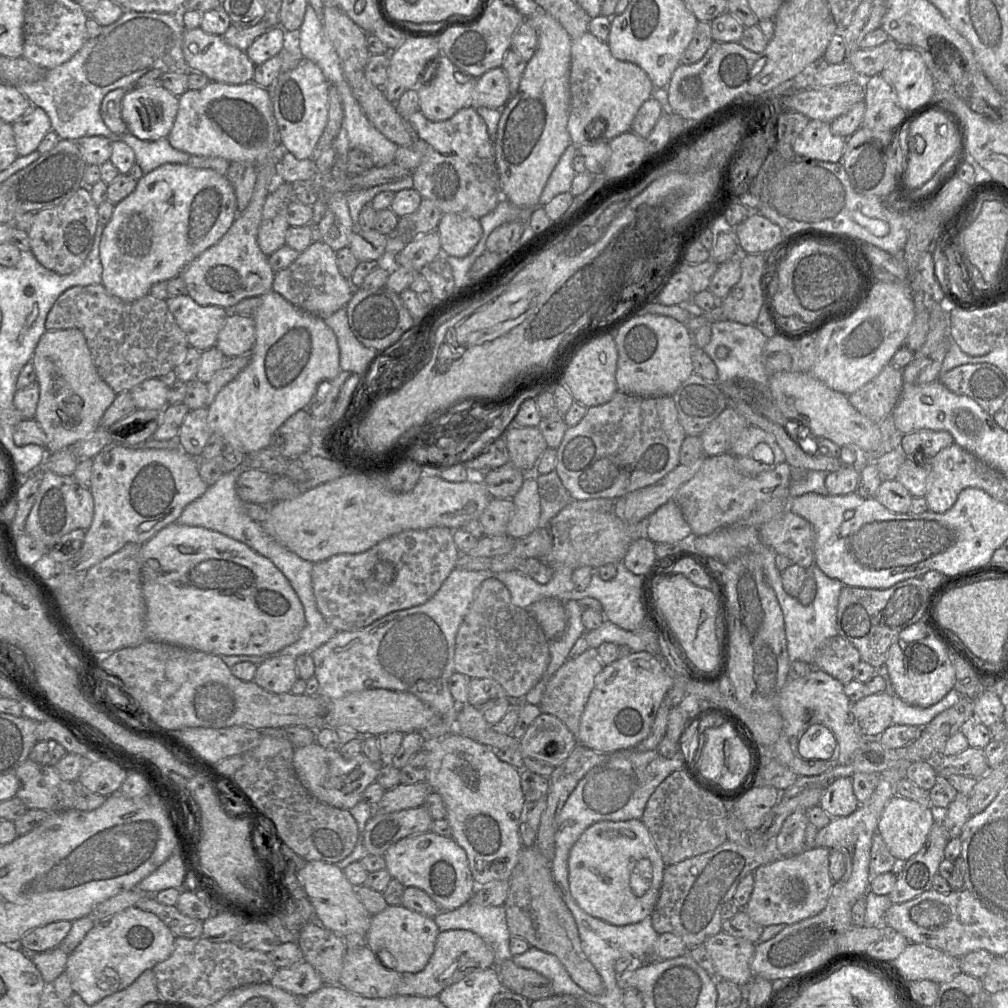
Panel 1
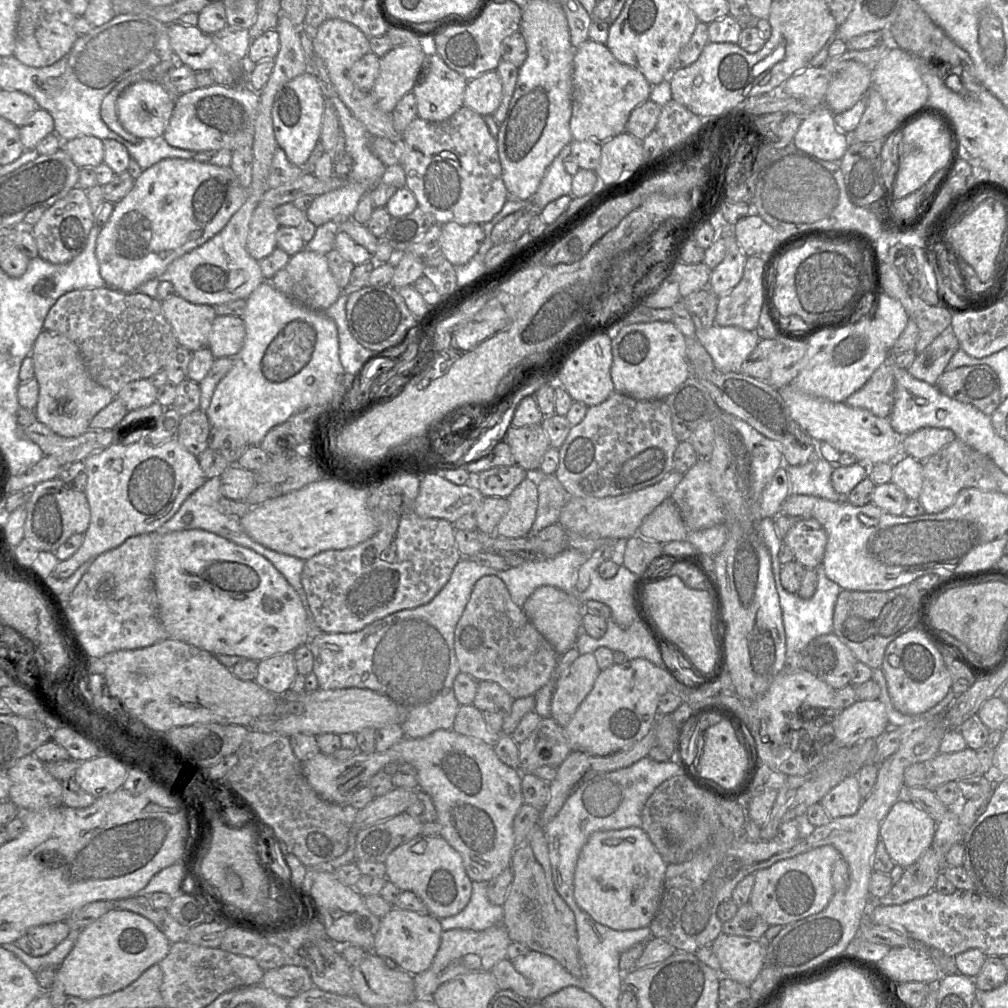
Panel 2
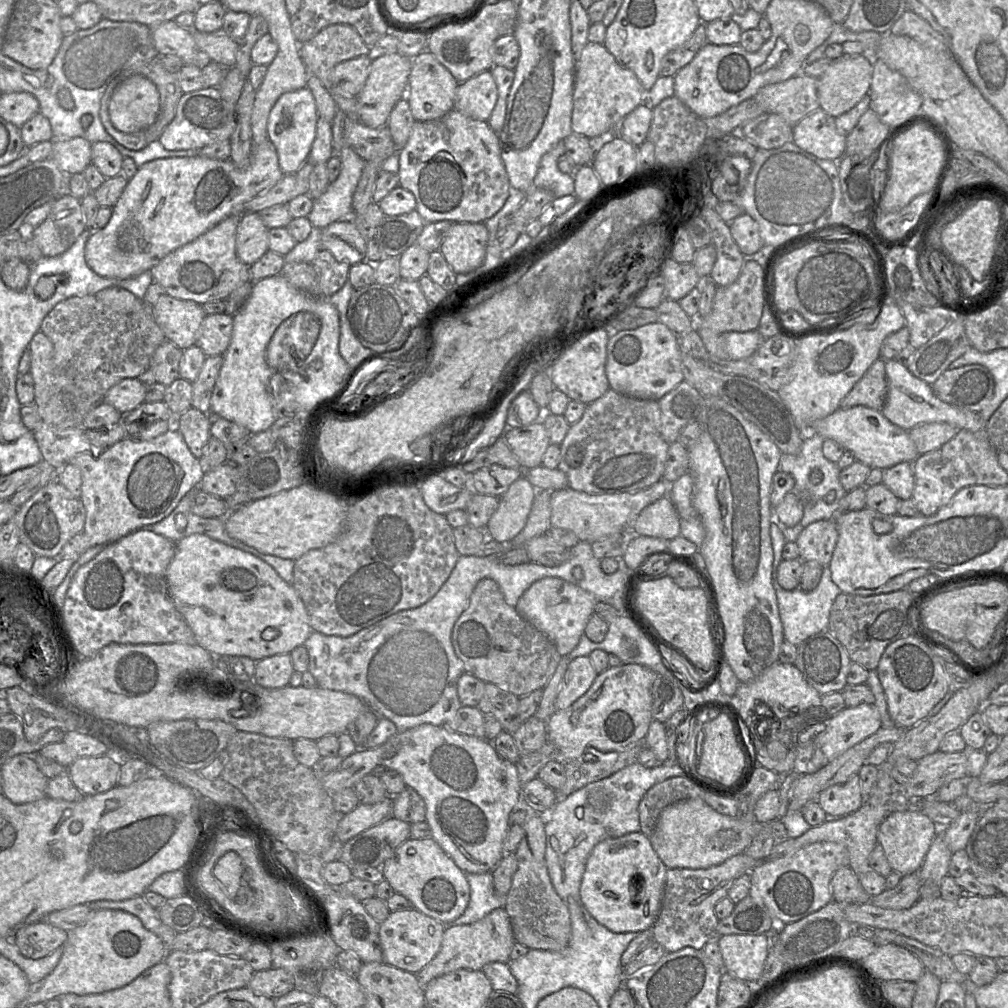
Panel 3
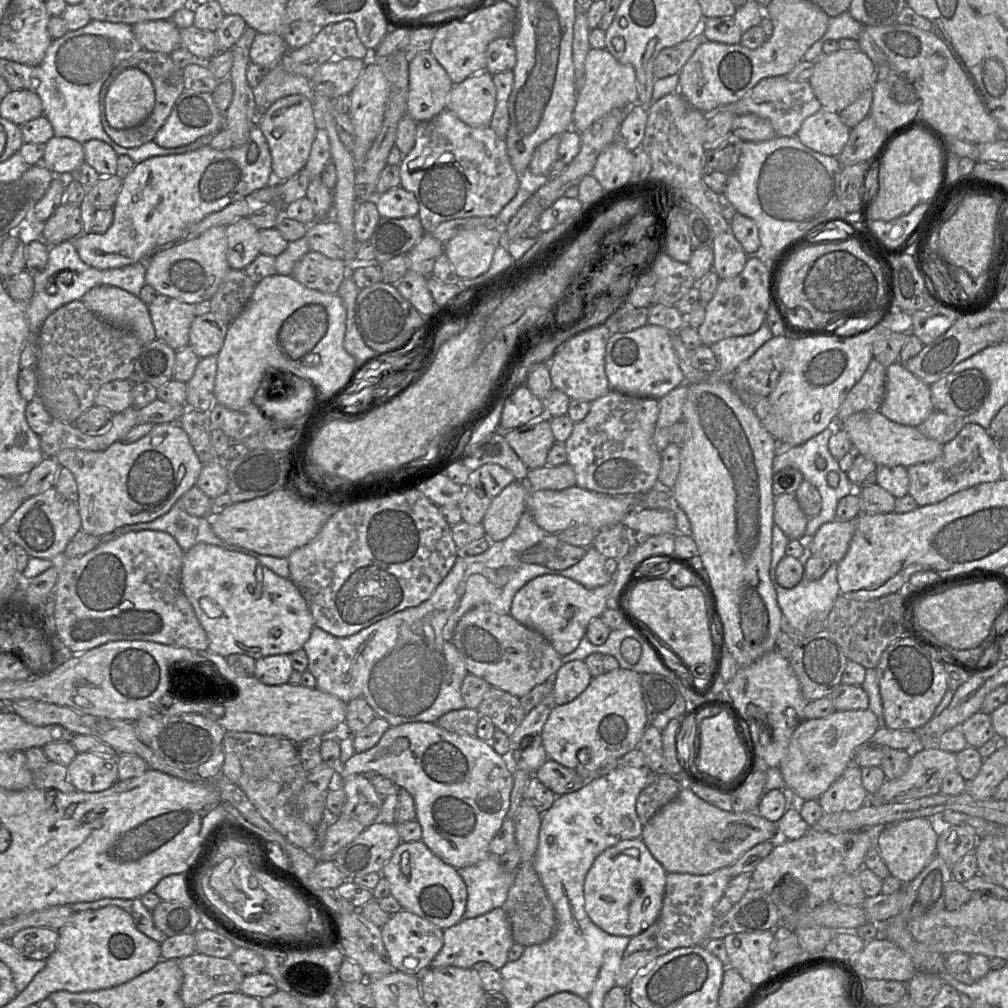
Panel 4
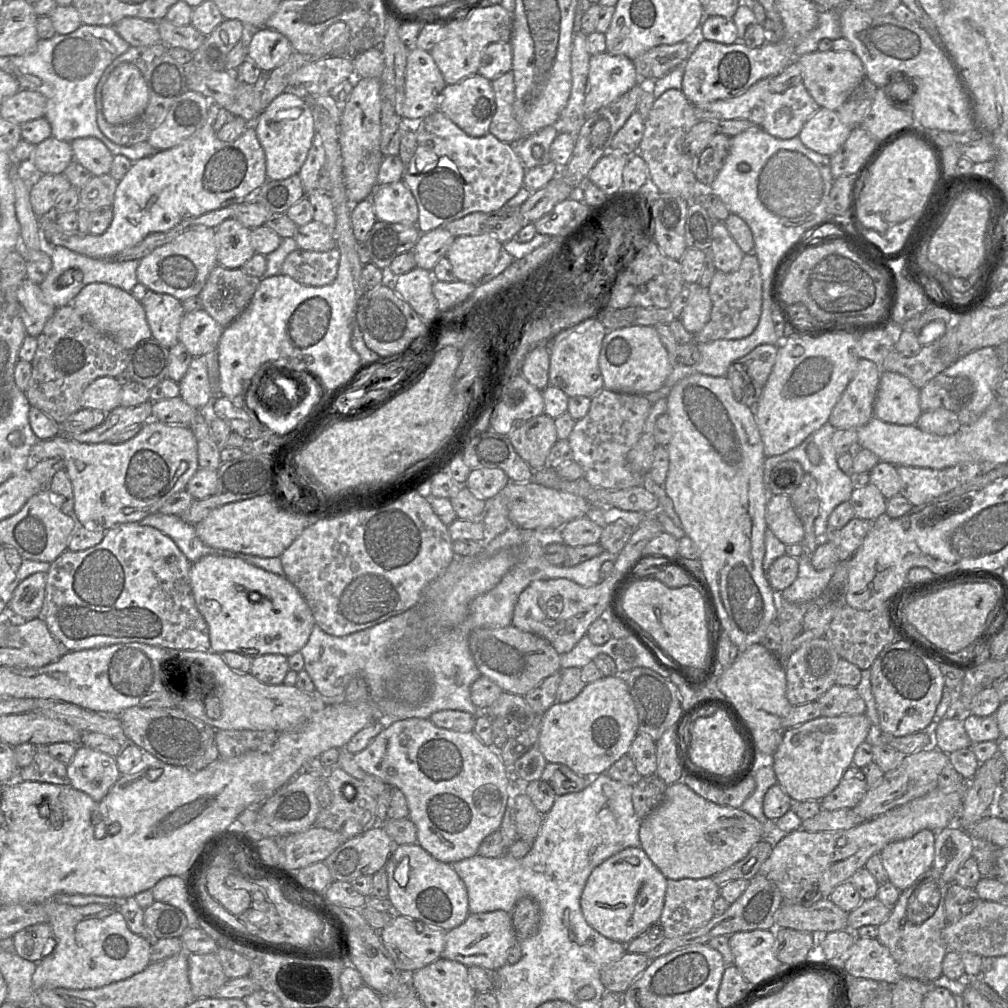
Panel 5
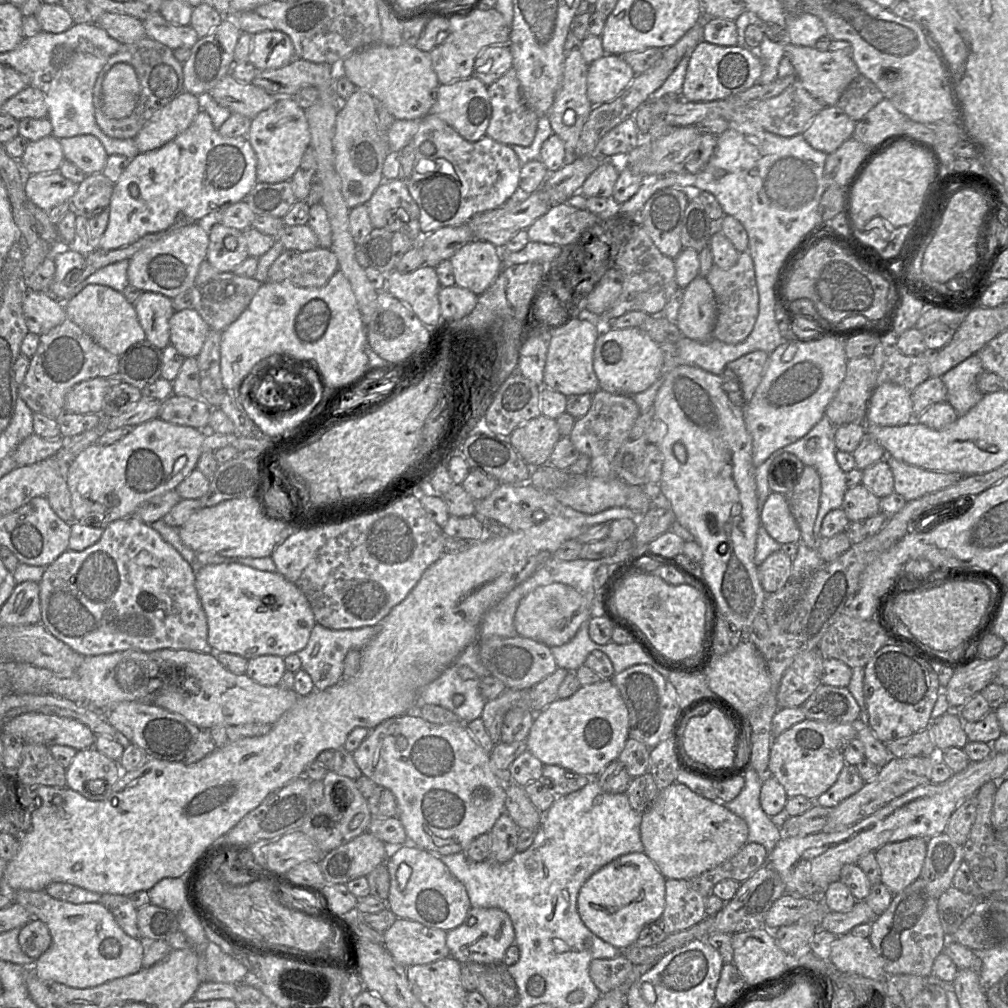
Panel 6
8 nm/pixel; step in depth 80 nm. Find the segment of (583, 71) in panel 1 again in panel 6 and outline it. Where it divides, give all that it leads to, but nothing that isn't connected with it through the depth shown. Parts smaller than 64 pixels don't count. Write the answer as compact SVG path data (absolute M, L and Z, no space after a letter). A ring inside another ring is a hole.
M605 54L588 67L587 96L593 106L610 102L632 82L636 73L619 55Z

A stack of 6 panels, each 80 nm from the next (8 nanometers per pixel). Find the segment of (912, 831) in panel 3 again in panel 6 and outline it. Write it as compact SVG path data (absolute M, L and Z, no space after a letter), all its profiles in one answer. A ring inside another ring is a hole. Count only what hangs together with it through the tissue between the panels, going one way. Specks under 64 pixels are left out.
M914 837L887 843L875 852L882 883L894 895L920 877L927 854L927 841L922 837Z

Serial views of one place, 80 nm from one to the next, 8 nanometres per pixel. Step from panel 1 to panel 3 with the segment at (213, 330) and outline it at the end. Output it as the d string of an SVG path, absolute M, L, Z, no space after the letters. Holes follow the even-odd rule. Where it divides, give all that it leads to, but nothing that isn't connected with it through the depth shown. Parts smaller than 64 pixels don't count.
M163 295L152 309L154 319L167 341L182 351L196 345L198 332L206 317L201 305Z

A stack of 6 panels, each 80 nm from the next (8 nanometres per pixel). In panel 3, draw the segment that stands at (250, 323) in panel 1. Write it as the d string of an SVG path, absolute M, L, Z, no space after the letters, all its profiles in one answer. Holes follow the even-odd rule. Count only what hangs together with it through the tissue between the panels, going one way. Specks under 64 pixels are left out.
M207 315L198 332L196 346L206 357L222 356L227 350L233 329L233 316Z

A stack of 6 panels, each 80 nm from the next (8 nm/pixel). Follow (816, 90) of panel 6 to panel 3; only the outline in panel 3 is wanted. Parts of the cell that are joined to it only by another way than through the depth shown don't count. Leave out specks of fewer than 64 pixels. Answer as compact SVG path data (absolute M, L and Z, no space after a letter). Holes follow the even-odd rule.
M868 54L842 55L832 59L827 70L817 78L820 109L836 118L869 95L873 60Z

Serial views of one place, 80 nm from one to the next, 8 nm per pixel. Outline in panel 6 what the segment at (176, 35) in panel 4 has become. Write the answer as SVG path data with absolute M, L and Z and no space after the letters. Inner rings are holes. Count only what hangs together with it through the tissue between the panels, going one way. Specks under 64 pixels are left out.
M103 13L97 19L96 25L121 44L134 43L146 37L143 21L126 14Z

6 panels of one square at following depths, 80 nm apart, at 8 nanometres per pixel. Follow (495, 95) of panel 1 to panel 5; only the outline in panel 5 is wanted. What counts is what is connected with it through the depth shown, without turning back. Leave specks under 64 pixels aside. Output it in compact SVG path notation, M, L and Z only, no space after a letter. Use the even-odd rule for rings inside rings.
M476 73L456 84L446 85L438 110L469 136L481 137L486 135L496 110L495 94L491 82Z

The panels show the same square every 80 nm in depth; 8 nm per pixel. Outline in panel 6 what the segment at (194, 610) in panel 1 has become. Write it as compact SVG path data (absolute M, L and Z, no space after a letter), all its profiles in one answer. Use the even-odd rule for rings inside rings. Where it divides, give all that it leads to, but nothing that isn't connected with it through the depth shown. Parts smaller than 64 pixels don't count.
M239 563L209 564L195 572L195 587L207 619L208 643L216 653L236 654L247 660L262 655L284 658L307 645L316 624L305 594L278 572L261 571Z

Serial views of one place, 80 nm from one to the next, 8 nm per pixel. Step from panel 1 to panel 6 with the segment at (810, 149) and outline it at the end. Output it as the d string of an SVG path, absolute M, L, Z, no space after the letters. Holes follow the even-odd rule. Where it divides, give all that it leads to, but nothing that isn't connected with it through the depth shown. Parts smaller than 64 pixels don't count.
M825 106L802 133L817 151L831 154L852 137L856 121L835 106Z

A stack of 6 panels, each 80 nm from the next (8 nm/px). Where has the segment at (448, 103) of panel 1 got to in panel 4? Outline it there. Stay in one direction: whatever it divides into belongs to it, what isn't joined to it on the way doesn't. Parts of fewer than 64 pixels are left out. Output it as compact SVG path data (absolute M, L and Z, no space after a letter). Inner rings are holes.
M419 52L411 57L408 72L407 115L418 123L445 110L454 84L431 52Z

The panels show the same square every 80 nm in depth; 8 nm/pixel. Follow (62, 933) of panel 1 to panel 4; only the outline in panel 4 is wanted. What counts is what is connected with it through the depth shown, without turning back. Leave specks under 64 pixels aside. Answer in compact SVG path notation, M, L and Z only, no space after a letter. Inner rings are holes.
M29 927L18 931L9 942L25 958L46 960L56 949L58 938L54 929Z

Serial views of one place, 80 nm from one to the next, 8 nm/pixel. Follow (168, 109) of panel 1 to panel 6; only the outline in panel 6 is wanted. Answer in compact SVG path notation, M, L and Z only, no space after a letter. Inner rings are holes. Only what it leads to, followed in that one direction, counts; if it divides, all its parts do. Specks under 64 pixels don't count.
M117 63L102 83L101 109L109 118L125 118L134 110L139 93L140 84L134 68L127 63Z

